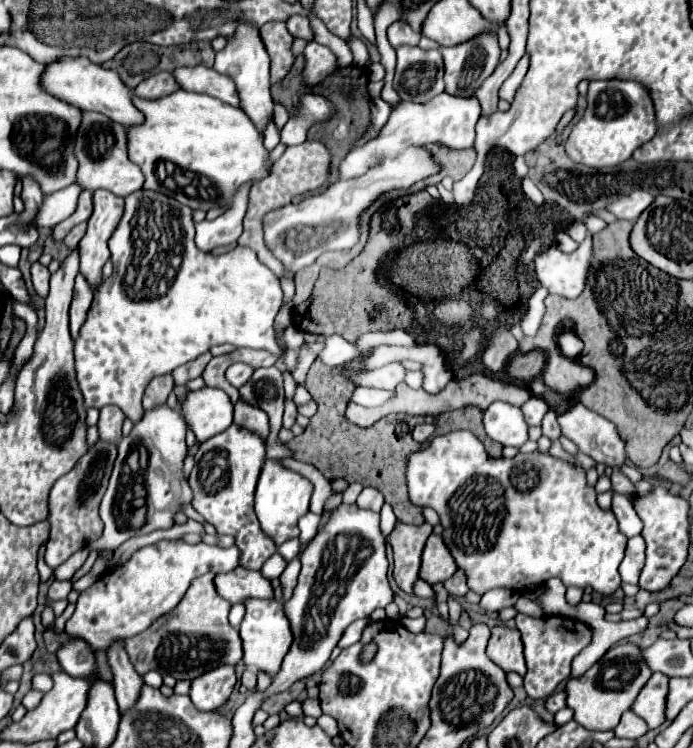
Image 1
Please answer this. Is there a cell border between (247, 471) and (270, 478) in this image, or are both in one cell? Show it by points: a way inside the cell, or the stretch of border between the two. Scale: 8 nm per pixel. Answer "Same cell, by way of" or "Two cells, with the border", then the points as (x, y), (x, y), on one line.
Two cells, with the border (266, 459), (254, 493), (254, 509), (259, 519), (261, 530), (278, 547)

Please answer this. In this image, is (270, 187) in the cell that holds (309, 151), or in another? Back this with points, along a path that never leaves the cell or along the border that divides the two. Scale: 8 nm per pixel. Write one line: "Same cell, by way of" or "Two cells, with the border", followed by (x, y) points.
Same cell, by way of (296, 172)

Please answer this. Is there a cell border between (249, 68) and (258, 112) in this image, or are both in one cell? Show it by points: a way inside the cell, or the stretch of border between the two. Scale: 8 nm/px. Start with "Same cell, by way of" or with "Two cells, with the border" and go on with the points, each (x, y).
Same cell, by way of (255, 92)

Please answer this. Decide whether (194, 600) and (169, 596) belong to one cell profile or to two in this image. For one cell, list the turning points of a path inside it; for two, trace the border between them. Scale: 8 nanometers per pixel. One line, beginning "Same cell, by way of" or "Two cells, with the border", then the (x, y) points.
Two cells, with the border (162, 615), (169, 614), (170, 611), (173, 611), (179, 605), (179, 602), (185, 597), (191, 582), (195, 581)

